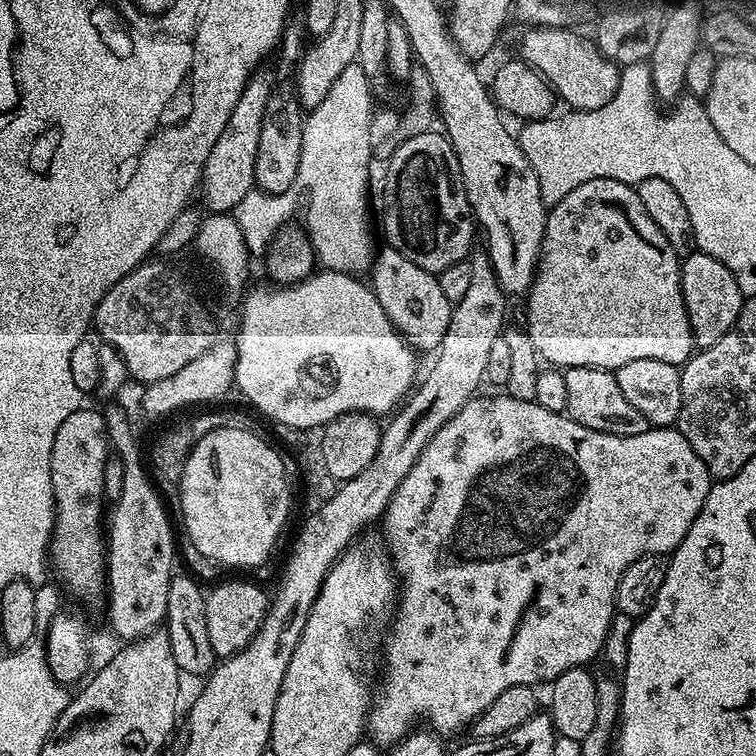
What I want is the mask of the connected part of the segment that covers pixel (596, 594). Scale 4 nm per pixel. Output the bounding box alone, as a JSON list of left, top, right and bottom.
[366,394,714,746]

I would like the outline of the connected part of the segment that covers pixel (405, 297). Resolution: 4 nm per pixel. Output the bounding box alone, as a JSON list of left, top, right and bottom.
[370,246,454,353]

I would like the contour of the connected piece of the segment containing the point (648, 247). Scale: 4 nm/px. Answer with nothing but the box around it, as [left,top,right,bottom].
[526,178,696,370]

